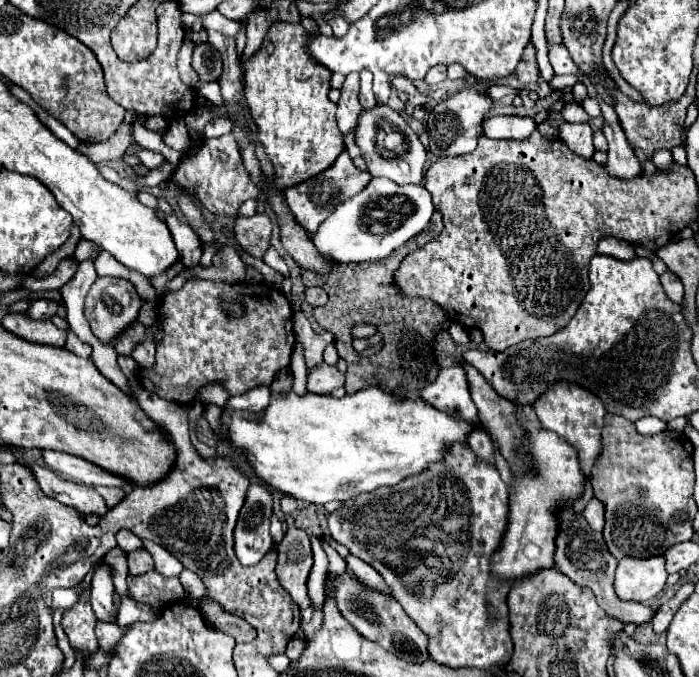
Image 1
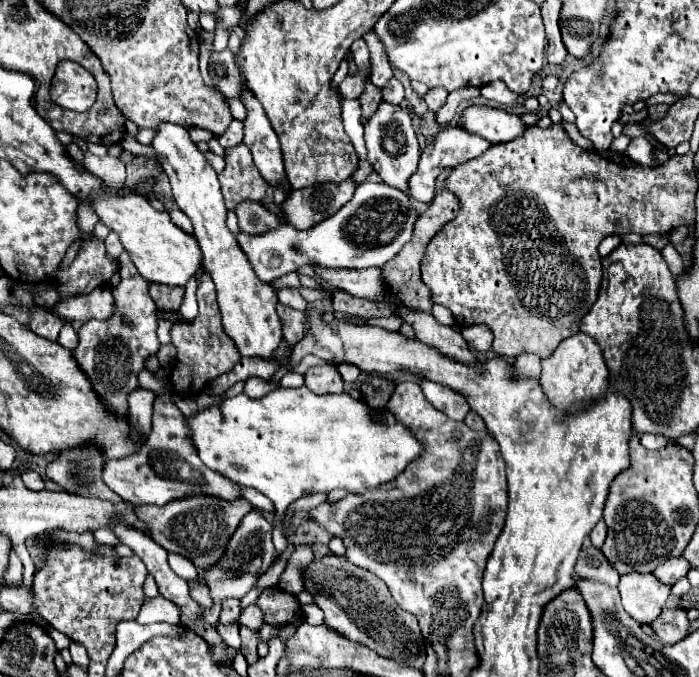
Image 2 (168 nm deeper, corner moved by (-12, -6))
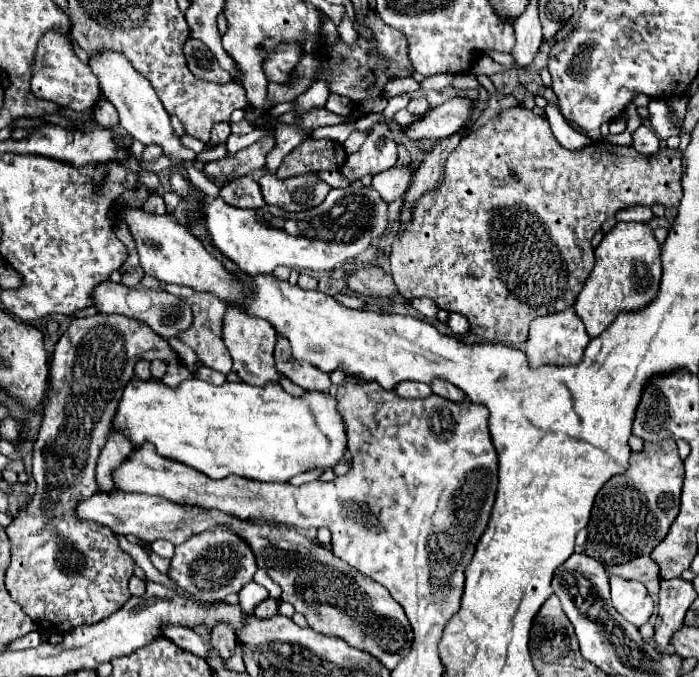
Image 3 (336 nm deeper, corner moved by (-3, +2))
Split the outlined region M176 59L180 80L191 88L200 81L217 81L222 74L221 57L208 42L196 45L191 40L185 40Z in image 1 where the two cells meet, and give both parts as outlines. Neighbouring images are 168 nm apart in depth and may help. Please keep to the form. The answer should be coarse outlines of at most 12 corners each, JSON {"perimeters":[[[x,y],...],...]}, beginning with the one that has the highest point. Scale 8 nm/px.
{"perimeters":[[[185,40],[176,58],[180,80],[195,88],[200,78],[191,65],[195,46]],[[208,42],[195,46],[191,60],[200,81],[220,78],[221,57]]]}

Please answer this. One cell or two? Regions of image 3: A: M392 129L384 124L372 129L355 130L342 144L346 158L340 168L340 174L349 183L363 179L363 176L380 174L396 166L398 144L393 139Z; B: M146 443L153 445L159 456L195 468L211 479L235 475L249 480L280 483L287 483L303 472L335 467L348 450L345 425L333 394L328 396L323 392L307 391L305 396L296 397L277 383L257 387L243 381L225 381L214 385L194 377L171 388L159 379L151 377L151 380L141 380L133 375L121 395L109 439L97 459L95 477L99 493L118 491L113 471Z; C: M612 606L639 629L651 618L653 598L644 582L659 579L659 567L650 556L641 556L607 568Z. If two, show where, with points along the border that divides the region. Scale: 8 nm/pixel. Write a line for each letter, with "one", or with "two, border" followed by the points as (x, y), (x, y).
A: two, border (372, 129), (366, 135), (360, 148), (347, 154)
B: two, border (110, 433), (121, 433), (128, 440), (132, 451)
C: two, border (609, 574), (615, 574), (642, 583)

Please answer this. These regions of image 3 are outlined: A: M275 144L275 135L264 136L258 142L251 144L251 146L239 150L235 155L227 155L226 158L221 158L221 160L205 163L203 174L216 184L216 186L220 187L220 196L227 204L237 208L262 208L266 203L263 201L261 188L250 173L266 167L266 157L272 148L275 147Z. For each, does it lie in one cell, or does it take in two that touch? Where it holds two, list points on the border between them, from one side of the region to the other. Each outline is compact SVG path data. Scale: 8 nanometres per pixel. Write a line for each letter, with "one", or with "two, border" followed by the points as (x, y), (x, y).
A: two, border (249, 175), (246, 174), (233, 178), (220, 187)

